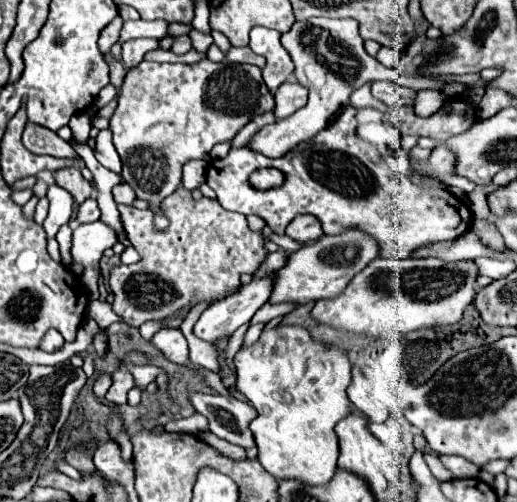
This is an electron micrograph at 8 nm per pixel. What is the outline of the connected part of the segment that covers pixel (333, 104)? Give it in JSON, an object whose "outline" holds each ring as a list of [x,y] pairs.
{"outline":[[[320,18],[296,22],[288,30],[288,34],[282,34],[282,46],[296,66],[296,80],[308,88],[310,96],[304,108],[284,120],[276,120],[274,124],[264,126],[250,142],[248,148],[270,158],[284,156],[304,140],[312,140],[316,132],[320,132],[336,118],[336,112],[340,112],[340,108],[348,108],[352,92],[364,86],[368,80],[396,80],[398,76],[396,70],[382,66],[376,58],[366,54],[356,20]]]}

